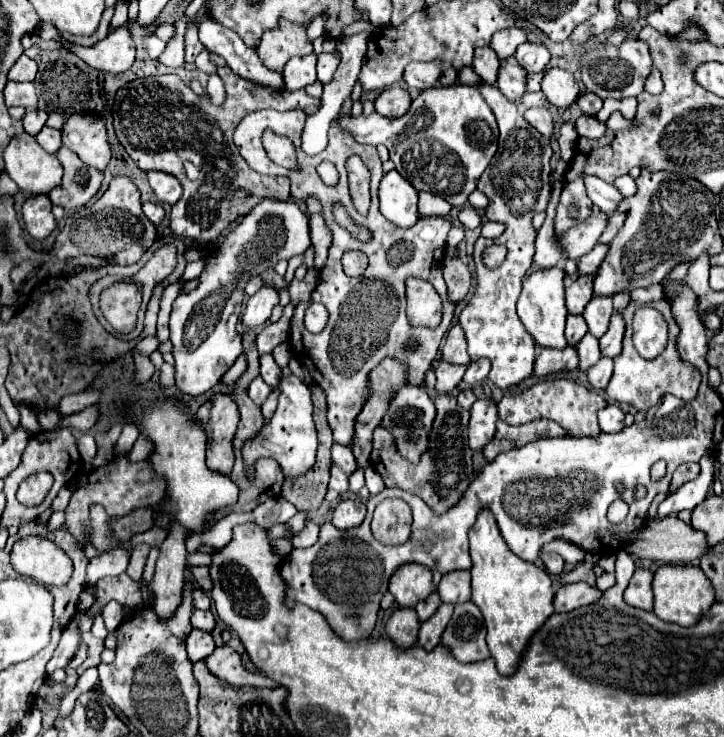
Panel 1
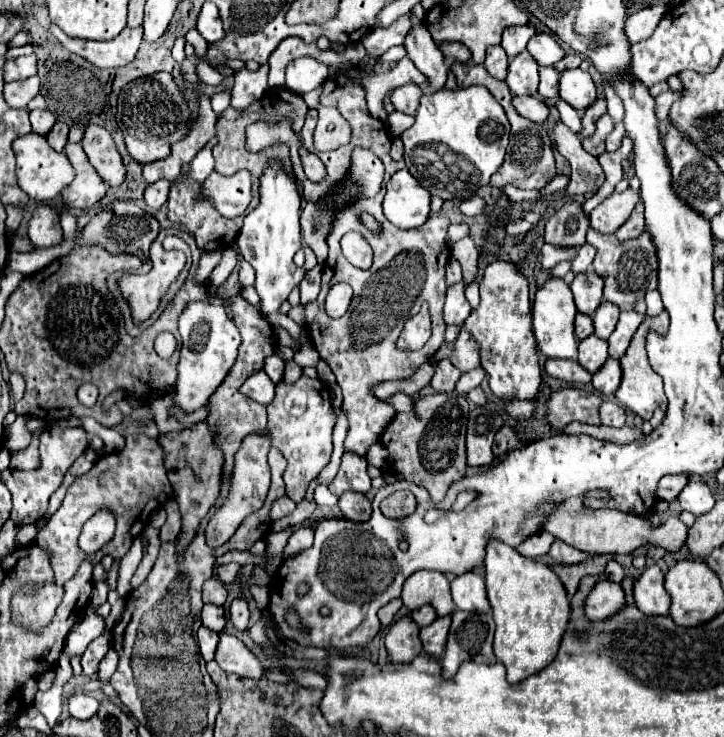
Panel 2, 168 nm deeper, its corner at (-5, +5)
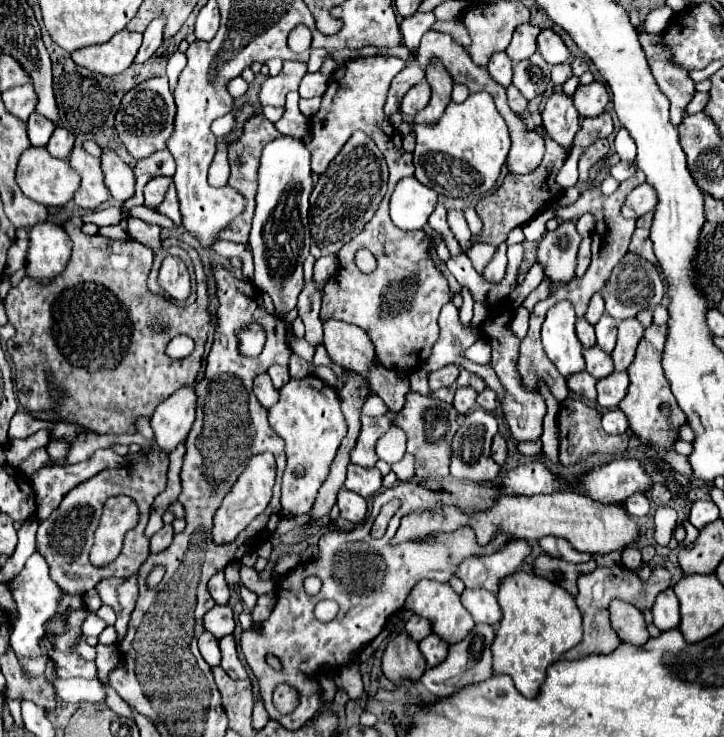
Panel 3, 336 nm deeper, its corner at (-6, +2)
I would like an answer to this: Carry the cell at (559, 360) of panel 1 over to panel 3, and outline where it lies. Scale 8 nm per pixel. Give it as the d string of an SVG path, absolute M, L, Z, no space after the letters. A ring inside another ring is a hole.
M582 371L582 373L574 373L574 377L568 377L566 379L568 383L568 389L580 397L586 397L586 399L596 399L596 379Z

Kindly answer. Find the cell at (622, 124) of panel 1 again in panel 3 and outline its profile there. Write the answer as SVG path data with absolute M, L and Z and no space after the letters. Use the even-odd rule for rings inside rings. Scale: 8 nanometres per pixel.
M696 93L696 95L692 97L692 101L686 105L686 111L684 111L684 113L688 115L688 113L702 111L702 109L704 109L704 105L706 105L706 101L708 101L708 99L706 99L706 93Z

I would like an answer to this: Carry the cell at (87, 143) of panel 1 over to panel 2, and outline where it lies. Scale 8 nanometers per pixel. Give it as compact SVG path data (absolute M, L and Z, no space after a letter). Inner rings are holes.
M87 126L81 142L89 162L95 166L97 174L109 186L119 186L125 180L125 166L111 134L101 126Z

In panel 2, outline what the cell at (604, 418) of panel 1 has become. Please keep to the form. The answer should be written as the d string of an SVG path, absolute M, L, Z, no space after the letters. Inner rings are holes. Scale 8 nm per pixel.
M603 402L601 404L601 424L621 428L625 424L625 410L617 406L615 402Z

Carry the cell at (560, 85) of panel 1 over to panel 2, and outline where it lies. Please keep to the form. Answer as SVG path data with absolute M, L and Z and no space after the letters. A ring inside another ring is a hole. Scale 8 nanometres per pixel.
M581 68L561 72L559 96L567 104L571 104L575 110L585 110L597 98L595 84L593 84L589 72L583 72Z

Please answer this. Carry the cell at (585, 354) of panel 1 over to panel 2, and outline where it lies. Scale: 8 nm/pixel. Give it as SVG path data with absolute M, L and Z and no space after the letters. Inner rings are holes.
M595 334L579 342L577 360L579 360L579 364L581 364L587 372L595 374L595 372L605 364L607 358L609 358L609 354L607 354L607 342L601 340L601 338L597 338Z

